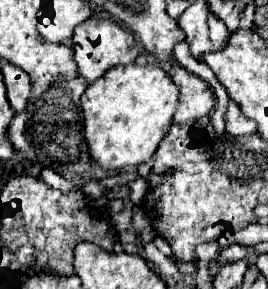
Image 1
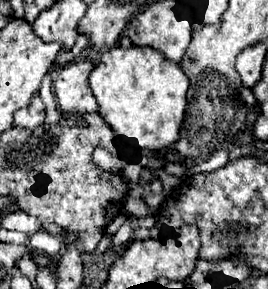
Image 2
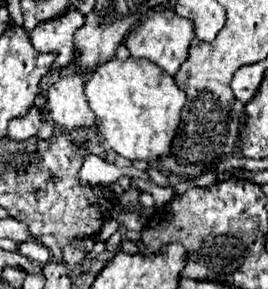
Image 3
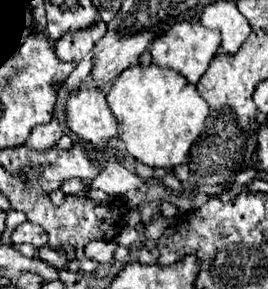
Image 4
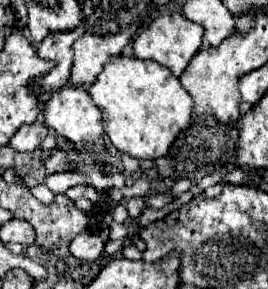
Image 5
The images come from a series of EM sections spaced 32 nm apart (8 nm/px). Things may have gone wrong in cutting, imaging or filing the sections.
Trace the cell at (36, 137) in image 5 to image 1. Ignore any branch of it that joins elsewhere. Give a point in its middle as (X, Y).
(235, 125)

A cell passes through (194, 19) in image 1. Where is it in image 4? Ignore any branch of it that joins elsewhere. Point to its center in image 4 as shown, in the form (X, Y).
(76, 47)

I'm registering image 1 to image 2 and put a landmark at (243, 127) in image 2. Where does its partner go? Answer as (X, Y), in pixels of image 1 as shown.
(27, 148)

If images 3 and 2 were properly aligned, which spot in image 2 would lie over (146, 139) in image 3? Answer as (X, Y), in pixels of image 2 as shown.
(154, 126)

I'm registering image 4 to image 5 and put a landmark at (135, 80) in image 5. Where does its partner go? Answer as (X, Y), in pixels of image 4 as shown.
(152, 85)

